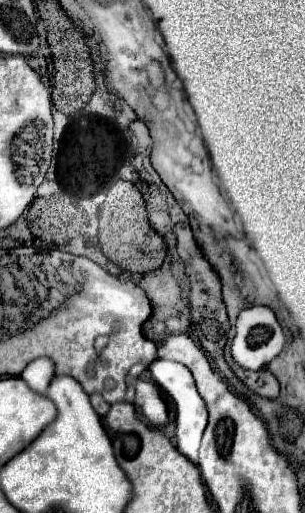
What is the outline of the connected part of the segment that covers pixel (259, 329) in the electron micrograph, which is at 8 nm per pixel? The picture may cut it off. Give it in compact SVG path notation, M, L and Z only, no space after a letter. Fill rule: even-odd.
M256 305L240 311L230 353L240 367L258 371L282 351L282 343L284 335L272 309Z

